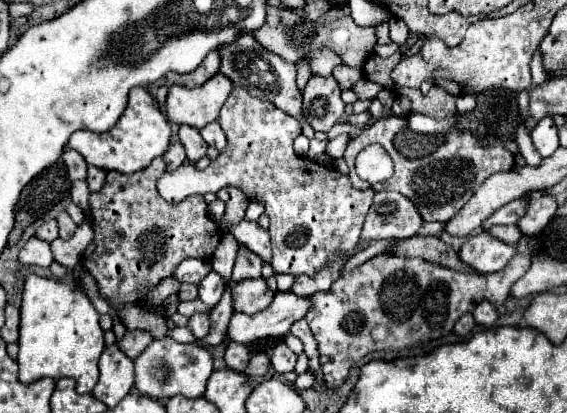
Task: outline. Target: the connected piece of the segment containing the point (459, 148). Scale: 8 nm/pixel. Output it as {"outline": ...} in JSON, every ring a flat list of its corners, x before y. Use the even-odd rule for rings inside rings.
{"outline":[[410,112,406,116,390,116,386,120,378,120,370,128,362,130,360,136,350,140,346,154,344,154,344,160,350,168,348,176,350,176,354,188,368,188,370,186,364,180,360,180,358,174,354,172,354,158,368,144,384,146,384,150,390,154,390,158,394,162,394,176,390,180,386,180,386,184,388,184,386,188,408,196,416,204,420,216,426,222,432,222,432,220,448,222,454,214,458,214,458,210,462,210,462,206,472,198,476,188,488,176,492,176,494,172,514,168,514,154,510,154,510,150,504,144,486,144,484,136,456,128,456,114,450,112,438,120,438,118],[402,130,410,130,414,134,426,134,426,136,442,136,444,142,432,154,412,156,412,142,408,142,406,150,400,146,400,142,396,146,396,136]]}

